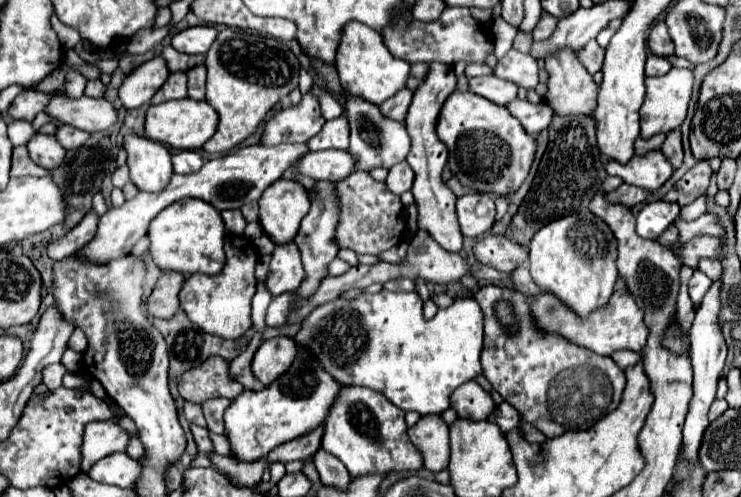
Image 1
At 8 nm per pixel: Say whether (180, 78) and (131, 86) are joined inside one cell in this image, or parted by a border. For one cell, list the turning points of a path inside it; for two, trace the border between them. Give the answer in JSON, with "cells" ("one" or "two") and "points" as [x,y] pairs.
{"cells":"two","points":[[151,104],[152,97],[164,85],[171,72]]}

